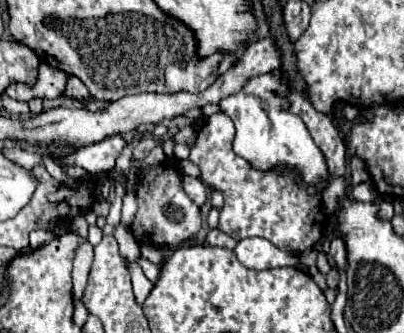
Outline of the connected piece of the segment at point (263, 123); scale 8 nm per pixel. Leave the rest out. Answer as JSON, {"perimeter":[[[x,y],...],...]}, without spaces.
{"perimeter":[[[273,70],[251,78],[249,86],[243,86],[237,94],[223,98],[219,102],[219,108],[235,124],[233,150],[237,156],[247,160],[259,172],[295,172],[295,176],[305,184],[309,194],[323,194],[319,184],[329,180],[325,156],[313,142],[305,122],[297,114],[289,112],[289,94],[291,88],[287,78],[279,70]]]}

